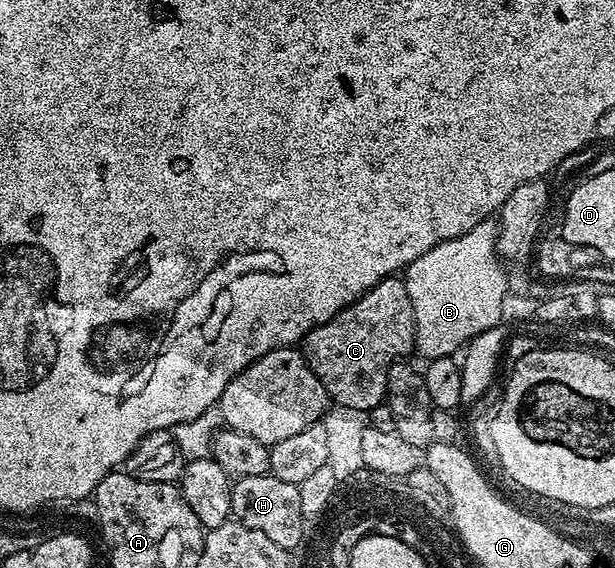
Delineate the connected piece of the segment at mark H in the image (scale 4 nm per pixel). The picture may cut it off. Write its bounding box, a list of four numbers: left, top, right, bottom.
[231,474,306,550]

